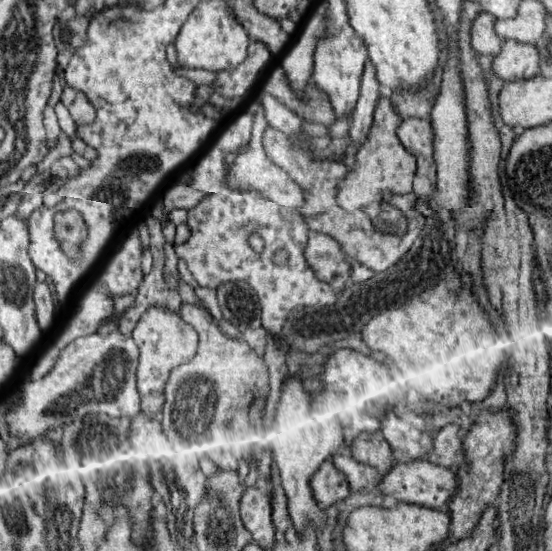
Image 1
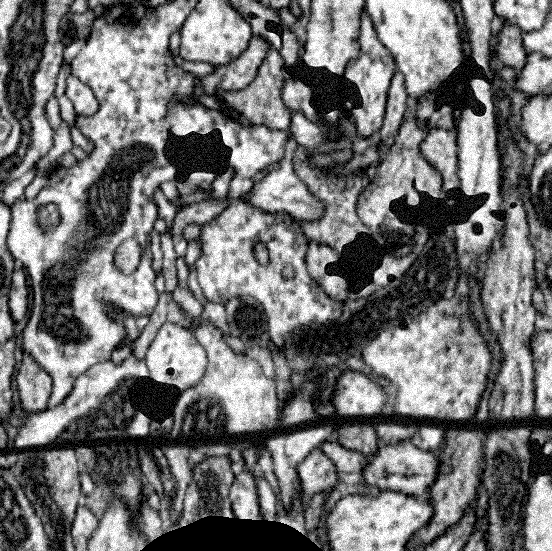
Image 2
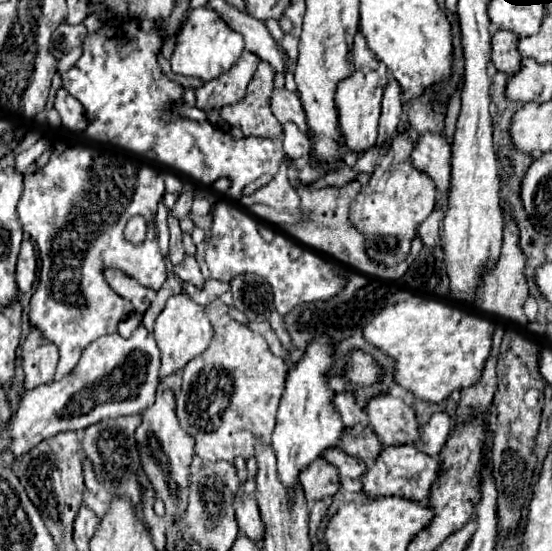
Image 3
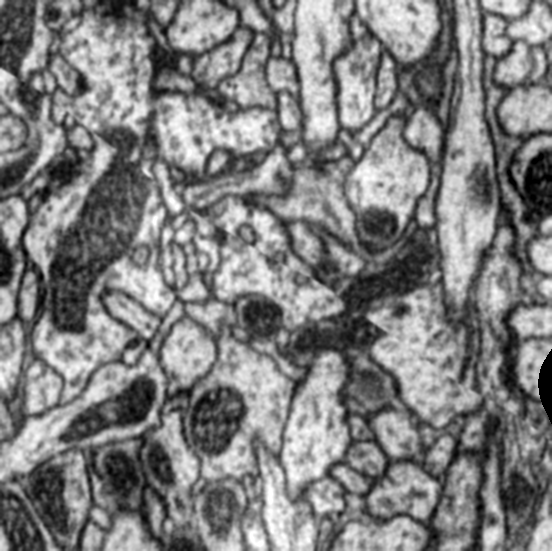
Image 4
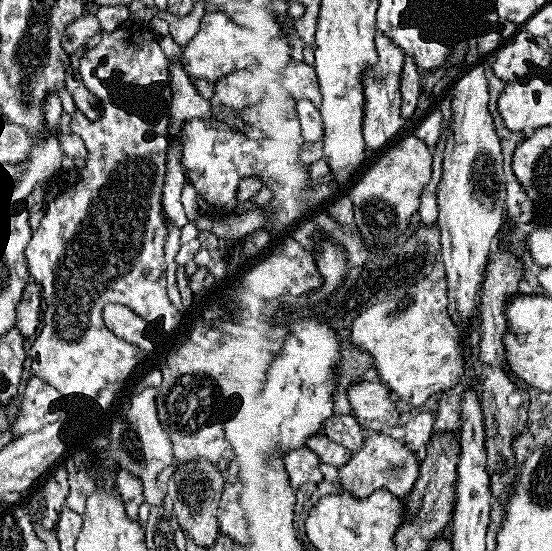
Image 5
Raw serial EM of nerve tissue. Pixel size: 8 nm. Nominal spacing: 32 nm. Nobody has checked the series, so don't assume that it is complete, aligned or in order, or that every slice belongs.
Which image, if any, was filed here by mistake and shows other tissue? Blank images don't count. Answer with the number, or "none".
none

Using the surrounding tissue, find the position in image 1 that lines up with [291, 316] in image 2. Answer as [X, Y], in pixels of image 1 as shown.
[285, 300]

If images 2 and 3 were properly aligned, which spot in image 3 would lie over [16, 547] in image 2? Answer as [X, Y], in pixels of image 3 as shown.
[19, 549]

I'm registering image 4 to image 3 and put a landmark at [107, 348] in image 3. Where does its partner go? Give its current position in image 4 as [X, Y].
[112, 373]

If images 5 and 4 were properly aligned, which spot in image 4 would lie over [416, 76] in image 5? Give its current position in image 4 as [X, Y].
[393, 65]

